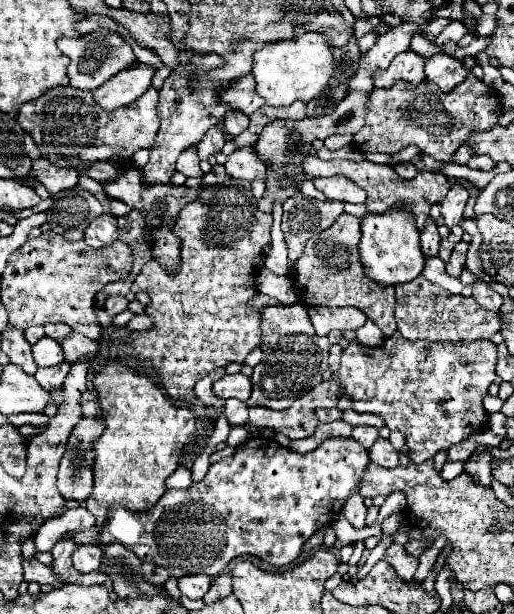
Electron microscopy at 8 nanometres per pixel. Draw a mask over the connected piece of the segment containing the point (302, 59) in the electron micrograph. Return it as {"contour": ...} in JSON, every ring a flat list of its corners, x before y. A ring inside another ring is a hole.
{"contour":[[308,32,296,40,270,42,254,52,252,76,256,80,256,92,266,100,268,106,288,106,294,100,310,102,320,96,328,86,334,72,332,46,322,34]]}

